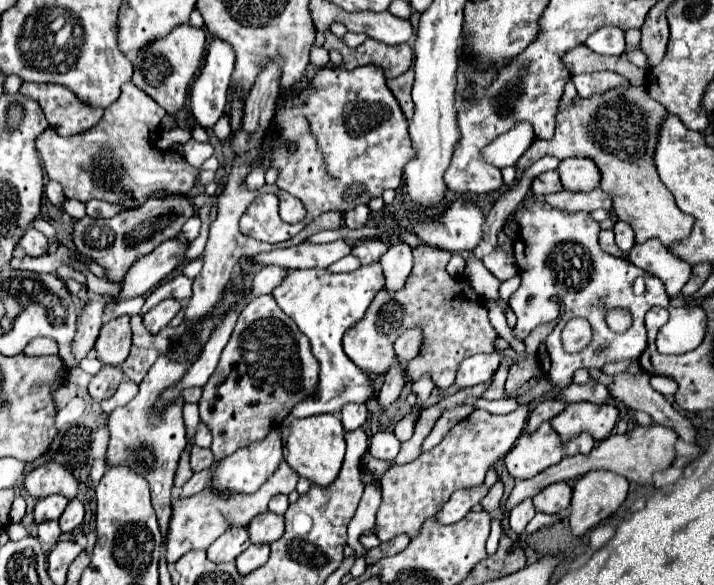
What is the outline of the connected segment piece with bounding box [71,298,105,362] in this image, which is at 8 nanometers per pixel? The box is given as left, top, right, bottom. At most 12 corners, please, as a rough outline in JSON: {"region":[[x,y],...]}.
{"region":[[103,298],[83,306],[71,352],[81,362],[103,326]]}

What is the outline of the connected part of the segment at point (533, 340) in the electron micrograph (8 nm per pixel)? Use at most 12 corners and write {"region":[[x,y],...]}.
{"region":[[556,321],[537,326],[524,339],[527,354],[537,353]]}

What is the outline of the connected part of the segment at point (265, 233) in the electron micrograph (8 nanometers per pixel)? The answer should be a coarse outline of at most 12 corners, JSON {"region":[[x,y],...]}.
{"region":[[256,198],[241,218],[241,230],[261,242],[277,244],[307,226],[285,224],[279,199]]}

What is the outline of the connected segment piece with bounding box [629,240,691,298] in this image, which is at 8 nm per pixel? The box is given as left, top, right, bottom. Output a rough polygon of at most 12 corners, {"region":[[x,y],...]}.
{"region":[[659,240],[635,244],[629,260],[657,276],[671,298],[691,276],[691,264]]}

